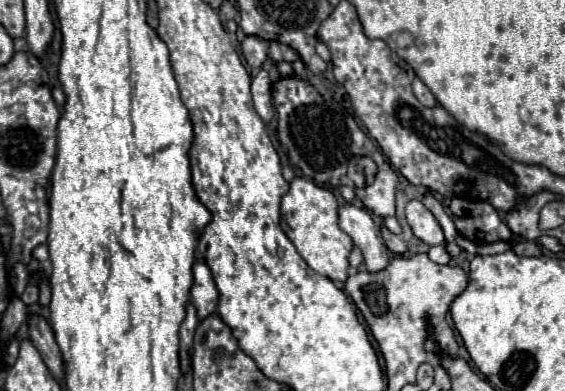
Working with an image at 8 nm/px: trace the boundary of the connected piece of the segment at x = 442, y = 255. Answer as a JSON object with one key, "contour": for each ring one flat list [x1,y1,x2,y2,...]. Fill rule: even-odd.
{"contour":[[444,244,432,246,430,252,428,252,428,256,430,256,430,260,436,262,436,264,450,264,450,254,448,254,448,250,446,250]]}

